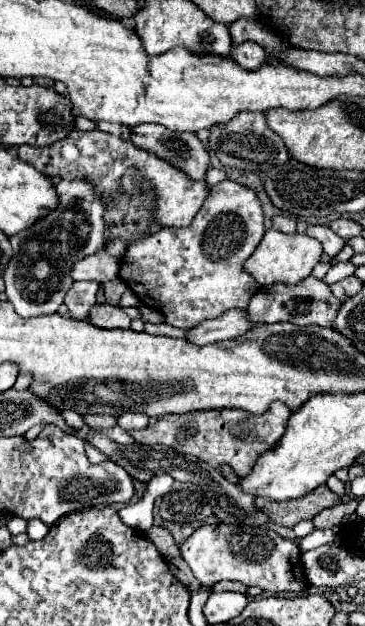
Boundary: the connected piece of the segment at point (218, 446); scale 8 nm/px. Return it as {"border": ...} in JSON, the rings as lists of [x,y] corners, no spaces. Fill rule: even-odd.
{"border":[[[275,402],[273,410],[261,416],[243,414],[243,410],[207,410],[203,414],[167,414],[159,418],[155,424],[129,432],[141,444],[165,444],[175,448],[177,452],[195,456],[211,466],[229,464],[237,476],[243,476],[251,470],[251,462],[263,452],[275,446],[279,434],[283,434],[287,418],[291,412],[281,402]]]}

